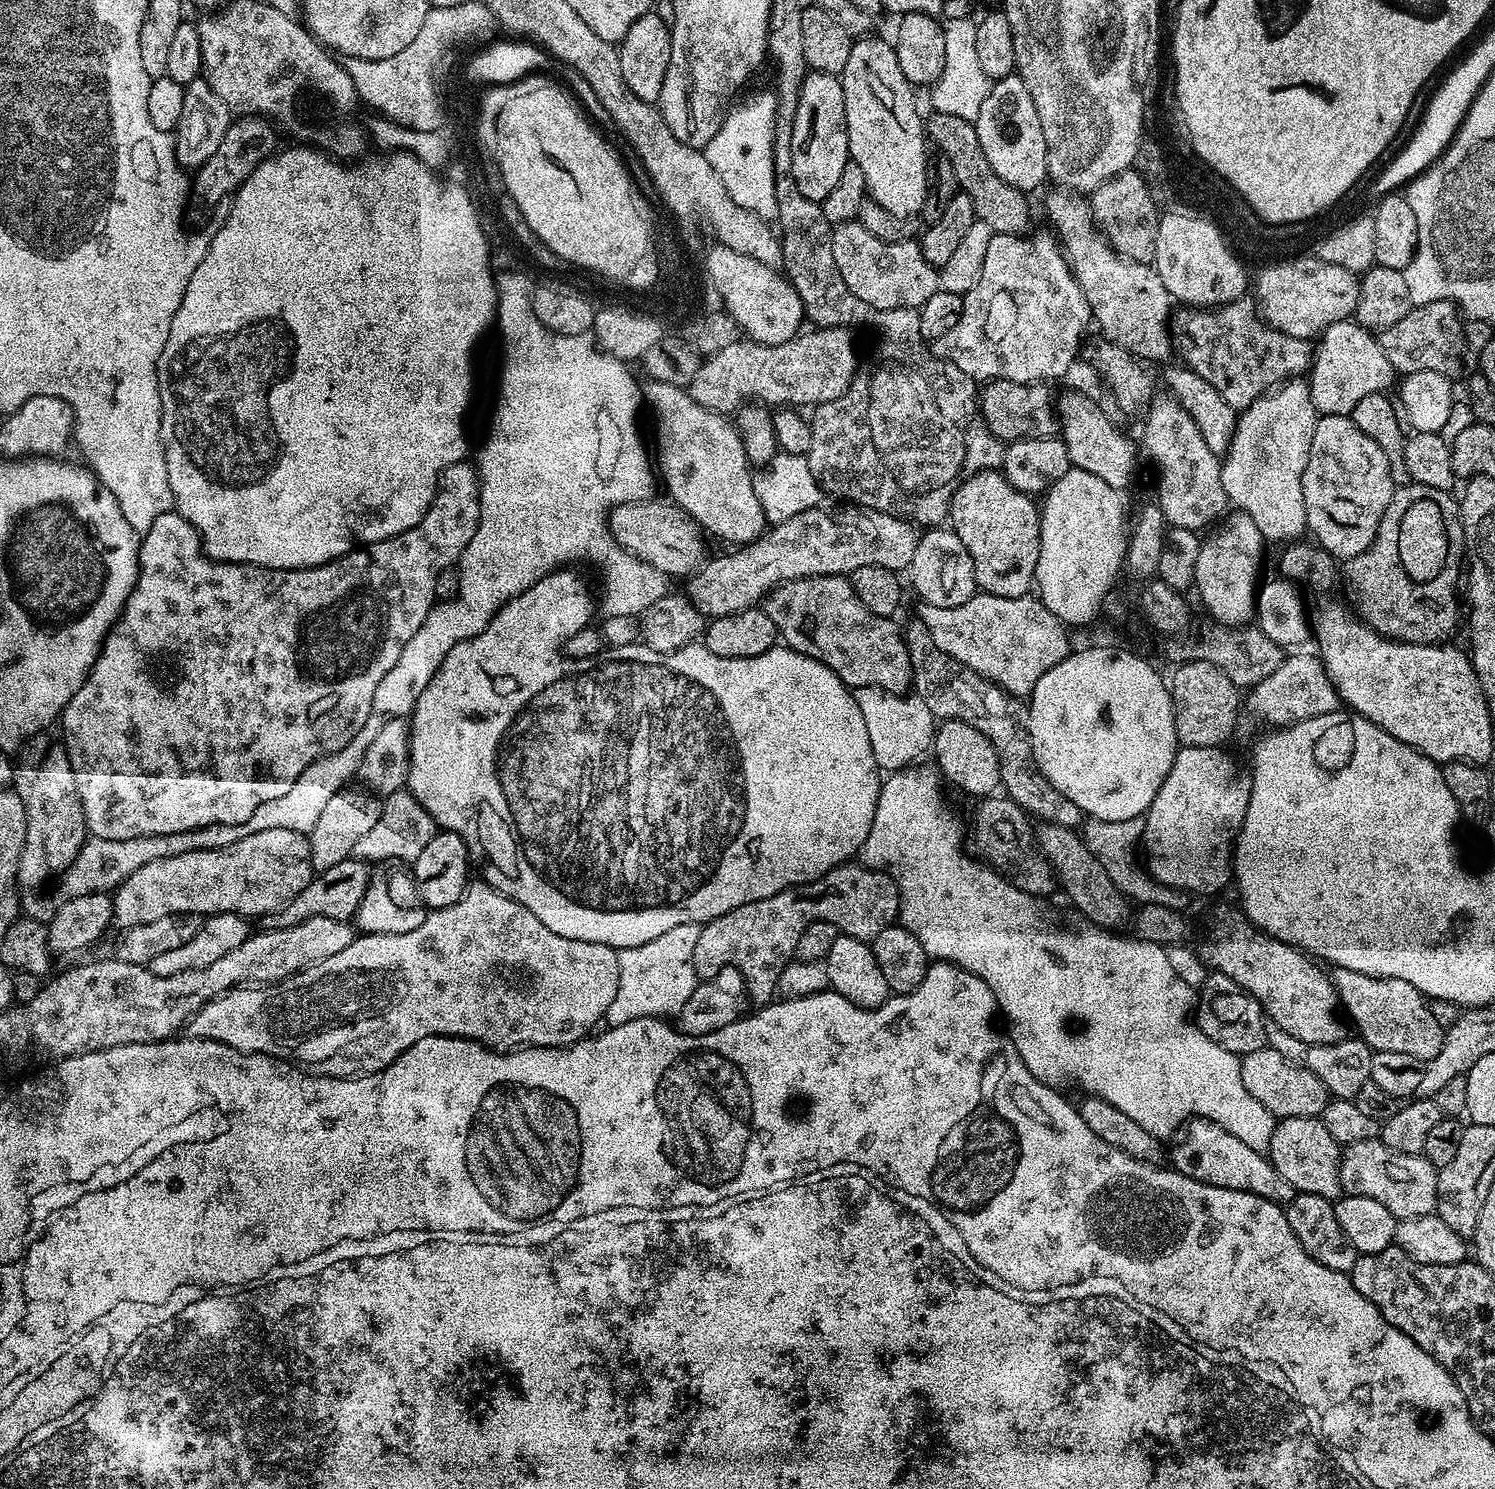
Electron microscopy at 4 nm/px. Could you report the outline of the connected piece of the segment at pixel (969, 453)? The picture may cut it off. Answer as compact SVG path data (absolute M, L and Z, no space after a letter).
M931 354L925 356L924 379L914 372L908 373L908 370L900 368L880 368L874 374L860 372L852 380L852 384L842 398L832 400L830 403L817 405L813 411L815 412L814 416L810 418L810 450L805 453L805 457L808 462L808 468L810 468L812 476L814 476L814 480L818 482L818 485L820 485L827 495L838 494L844 498L850 498L848 500L859 507L899 515L907 518L909 521L915 522L917 525L920 523L924 524L923 526L940 526L949 519L950 505L952 502L953 489L951 487L945 487L949 483L950 486L961 475L961 473L959 474L960 467L969 467L968 469L970 470L975 469L977 467L976 460L979 452L988 449L990 444L993 444L994 438L989 429L985 427L983 417L979 413L977 381L972 376L963 373L953 363L941 360L940 357Z

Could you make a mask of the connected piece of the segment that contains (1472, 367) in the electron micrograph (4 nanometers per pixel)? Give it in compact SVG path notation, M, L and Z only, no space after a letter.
M1439 300L1429 304L1417 304L1394 326L1379 333L1378 339L1386 358L1390 358L1397 373L1434 370L1453 382L1463 381L1477 371L1478 356L1464 333L1462 313L1451 300Z

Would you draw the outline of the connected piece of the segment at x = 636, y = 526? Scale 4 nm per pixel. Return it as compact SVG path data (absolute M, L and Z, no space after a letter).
M649 498L638 504L618 504L608 513L608 528L612 536L628 552L640 560L662 570L670 578L693 575L705 563L705 533L690 514L680 509L679 504L667 499Z

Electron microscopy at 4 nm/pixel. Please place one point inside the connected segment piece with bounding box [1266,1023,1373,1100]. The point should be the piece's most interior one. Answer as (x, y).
(1344, 1067)

